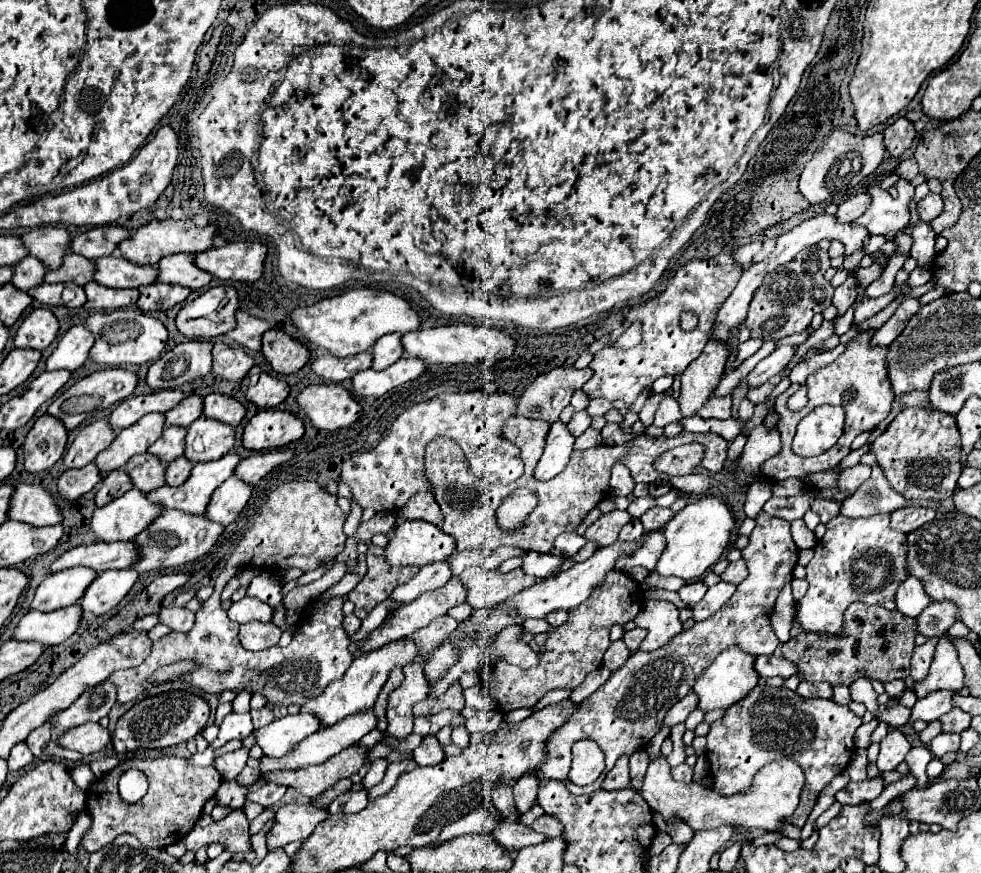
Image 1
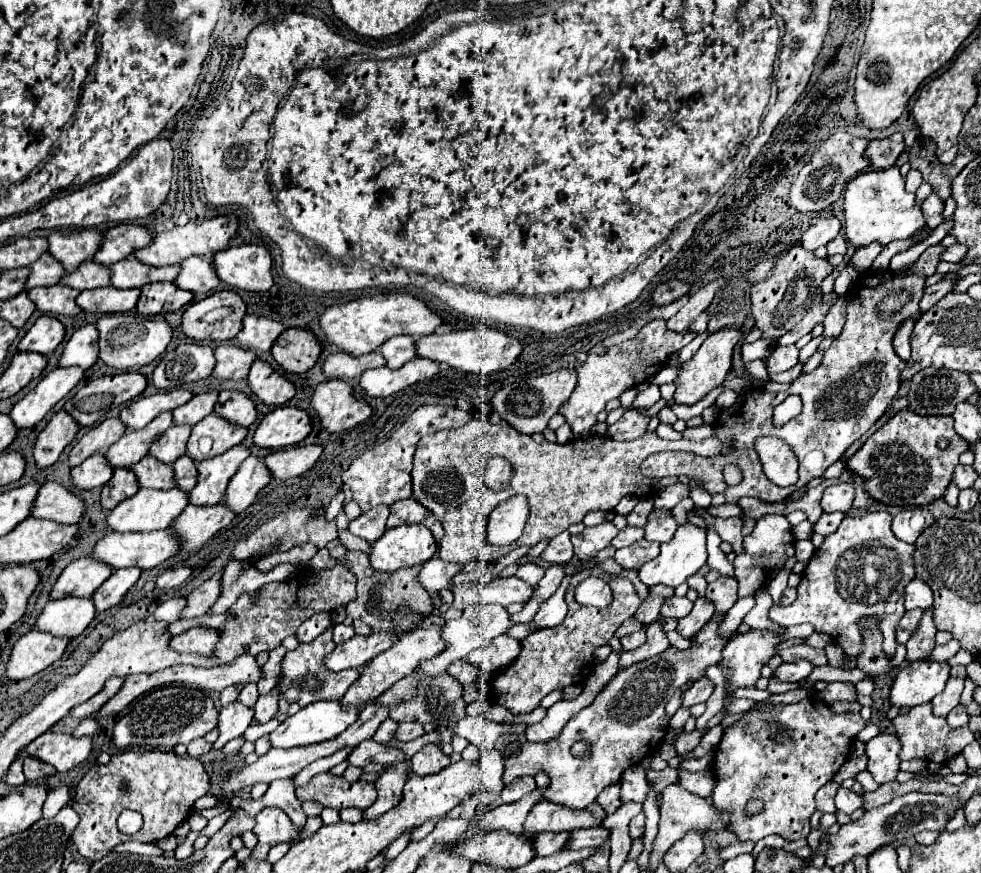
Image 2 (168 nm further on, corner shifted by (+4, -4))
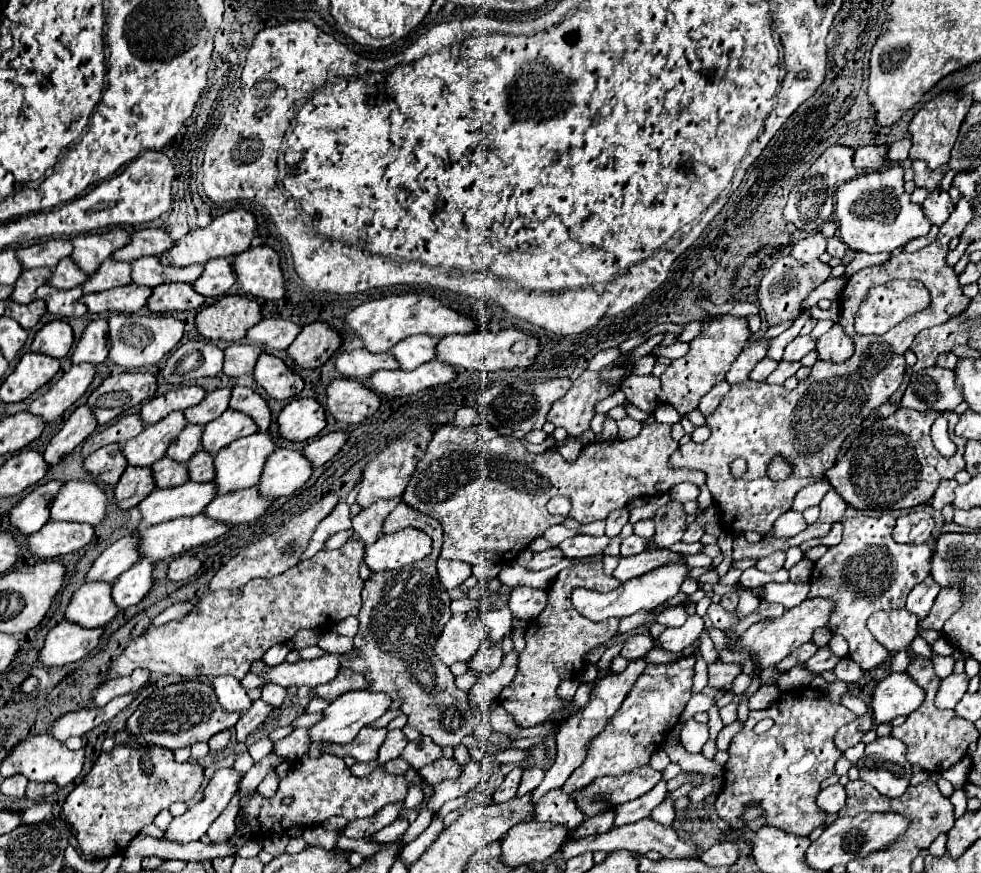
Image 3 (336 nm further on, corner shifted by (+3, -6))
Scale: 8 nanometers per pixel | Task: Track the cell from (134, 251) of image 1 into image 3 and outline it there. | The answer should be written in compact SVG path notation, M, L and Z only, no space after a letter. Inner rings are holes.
M231 210L223 216L217 216L207 228L199 228L199 230L189 232L169 252L161 254L159 260L169 266L191 266L191 264L205 264L205 262L209 262L213 258L221 258L221 256L237 256L237 254L245 252L245 248L251 246L251 240L255 236L255 228L257 228L257 220L251 212Z

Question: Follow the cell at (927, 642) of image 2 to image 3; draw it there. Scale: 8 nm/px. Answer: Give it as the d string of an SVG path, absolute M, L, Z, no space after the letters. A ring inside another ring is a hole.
M947 586L947 588L941 588L931 614L925 620L921 620L919 626L941 632L945 620L949 616L953 616L961 608L961 602L963 602L963 586Z

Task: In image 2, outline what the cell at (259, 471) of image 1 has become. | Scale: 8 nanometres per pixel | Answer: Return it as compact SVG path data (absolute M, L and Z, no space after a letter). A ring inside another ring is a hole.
M294 446L268 454L264 462L268 464L272 478L284 480L284 478L300 476L302 472L310 470L314 462L320 458L320 454L322 454L322 446Z

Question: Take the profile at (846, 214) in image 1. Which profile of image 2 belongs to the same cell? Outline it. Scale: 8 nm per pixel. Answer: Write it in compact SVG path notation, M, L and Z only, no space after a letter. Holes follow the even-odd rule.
M836 216L830 218L820 218L816 224L812 224L804 234L802 234L802 244L806 250L816 250L820 246L826 246L832 238L838 236L842 224Z

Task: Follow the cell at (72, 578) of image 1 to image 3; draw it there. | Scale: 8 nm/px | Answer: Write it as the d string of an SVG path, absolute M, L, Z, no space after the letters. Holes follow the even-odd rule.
M127 534L127 536L119 538L115 544L111 544L93 562L93 566L87 574L87 580L89 582L93 582L93 580L113 582L139 560L141 560L141 554L137 554L137 538L133 538L133 534Z

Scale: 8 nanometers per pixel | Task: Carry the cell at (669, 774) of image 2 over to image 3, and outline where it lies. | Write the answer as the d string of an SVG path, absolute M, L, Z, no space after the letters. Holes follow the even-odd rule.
M641 766L629 774L621 774L621 778L597 778L593 786L577 790L577 794L573 794L573 802L587 818L597 816L647 794L659 780L661 772L651 766Z

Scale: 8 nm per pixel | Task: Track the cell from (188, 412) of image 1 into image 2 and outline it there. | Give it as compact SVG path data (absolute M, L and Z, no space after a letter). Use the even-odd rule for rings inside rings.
M208 392L208 394L196 394L192 400L188 400L184 406L178 406L172 416L174 416L174 424L188 424L194 426L196 422L200 422L202 418L206 418L208 414L212 414L212 408L216 404L218 394L216 392Z

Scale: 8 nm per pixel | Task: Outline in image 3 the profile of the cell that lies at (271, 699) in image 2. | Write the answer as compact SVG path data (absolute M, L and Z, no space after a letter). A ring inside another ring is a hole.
M267 684L267 686L263 688L263 700L265 700L265 702L269 702L269 704L273 704L275 708L279 708L279 706L283 704L285 696L287 696L287 690L285 690L283 686Z

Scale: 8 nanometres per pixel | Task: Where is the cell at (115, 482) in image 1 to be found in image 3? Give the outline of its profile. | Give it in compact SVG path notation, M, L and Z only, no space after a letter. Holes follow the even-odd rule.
M127 466L115 486L117 506L125 510L135 508L143 498L149 496L149 492L153 492L153 488L157 488L157 484L153 482L153 472L149 466Z

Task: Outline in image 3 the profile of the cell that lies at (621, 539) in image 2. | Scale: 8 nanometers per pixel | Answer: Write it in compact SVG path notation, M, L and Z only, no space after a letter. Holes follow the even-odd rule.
M637 534L625 538L621 542L621 556L635 556L635 554L641 554L645 550L645 538L639 538Z

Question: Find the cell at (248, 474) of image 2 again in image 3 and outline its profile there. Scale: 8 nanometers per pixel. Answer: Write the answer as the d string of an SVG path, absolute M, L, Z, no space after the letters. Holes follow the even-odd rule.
M279 448L269 456L257 486L263 496L275 500L299 490L311 478L311 474L313 466L307 462L301 450Z

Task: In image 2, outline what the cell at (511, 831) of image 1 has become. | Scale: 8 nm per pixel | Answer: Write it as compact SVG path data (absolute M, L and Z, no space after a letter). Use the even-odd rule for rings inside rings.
M540 832L536 836L532 836L532 848L536 852L536 856L550 856L556 854L564 848L568 840L568 832Z

